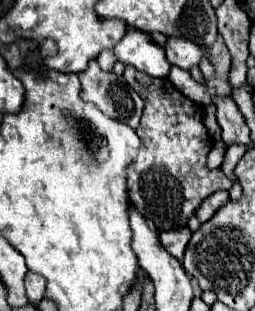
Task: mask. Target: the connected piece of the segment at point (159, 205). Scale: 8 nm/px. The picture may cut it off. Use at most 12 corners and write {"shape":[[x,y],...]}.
{"shape":[[132,66],[144,100],[128,196],[158,230],[230,190],[202,106]]}

